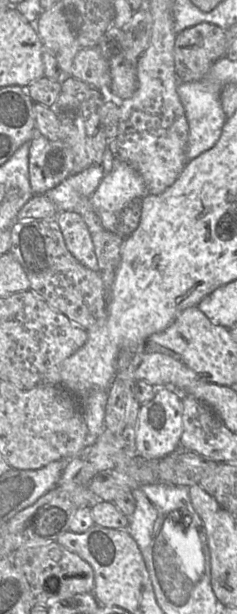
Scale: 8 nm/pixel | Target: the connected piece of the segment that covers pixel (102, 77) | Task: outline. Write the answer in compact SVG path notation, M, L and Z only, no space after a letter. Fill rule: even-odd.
M96 47L81 49L77 53L69 75L99 89L105 102L112 101L118 107L121 106L123 99L111 90L109 63Z

